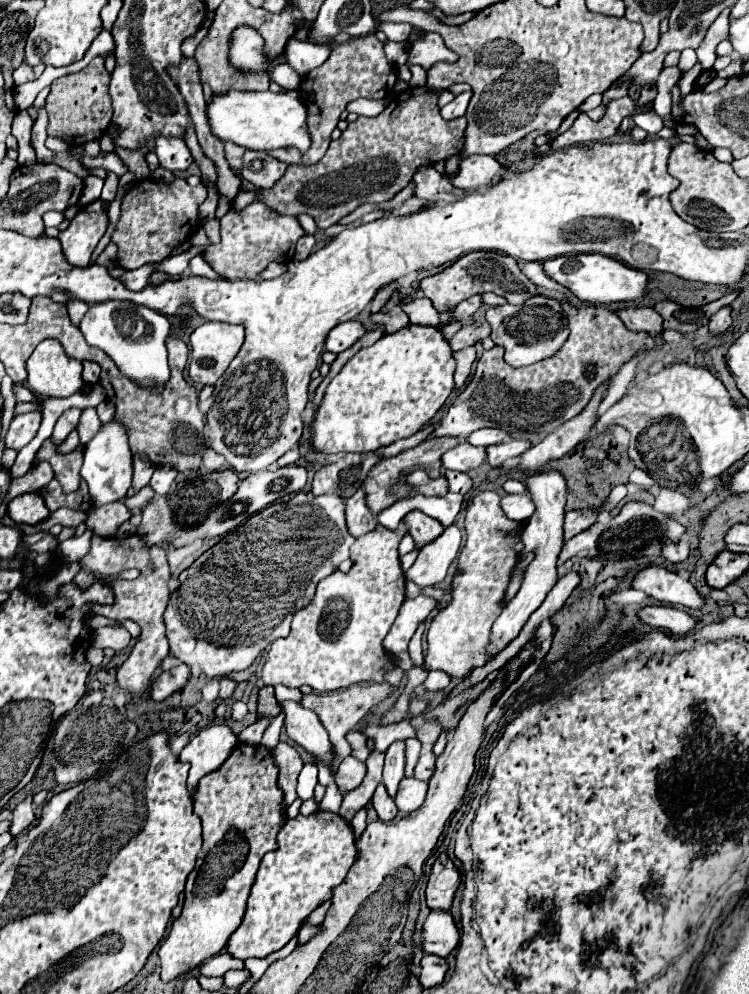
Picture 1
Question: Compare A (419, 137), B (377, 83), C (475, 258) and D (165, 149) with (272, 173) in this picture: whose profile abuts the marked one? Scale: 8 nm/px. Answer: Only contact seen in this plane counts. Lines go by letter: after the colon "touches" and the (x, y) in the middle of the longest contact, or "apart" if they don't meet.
A: touches (276, 181)
B: touches (277, 158)
C: apart
D: apart

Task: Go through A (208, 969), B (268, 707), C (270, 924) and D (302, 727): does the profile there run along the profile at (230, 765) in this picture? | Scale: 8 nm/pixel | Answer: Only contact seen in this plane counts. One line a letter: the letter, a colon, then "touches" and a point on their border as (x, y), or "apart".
A: touches (210, 957)
B: apart
C: touches (253, 882)
D: apart

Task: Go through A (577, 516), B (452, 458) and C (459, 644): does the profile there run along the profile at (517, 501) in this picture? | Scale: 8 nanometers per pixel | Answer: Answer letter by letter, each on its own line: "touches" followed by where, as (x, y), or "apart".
A: apart
B: apart
C: touches (505, 514)

